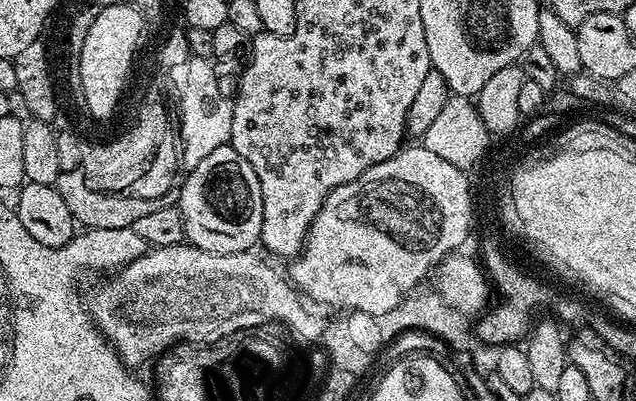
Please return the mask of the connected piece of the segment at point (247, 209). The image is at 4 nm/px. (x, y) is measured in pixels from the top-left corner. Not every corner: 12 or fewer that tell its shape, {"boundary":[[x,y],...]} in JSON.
{"boundary":[[232,145],[180,182],[188,244],[243,253],[263,191]]}

